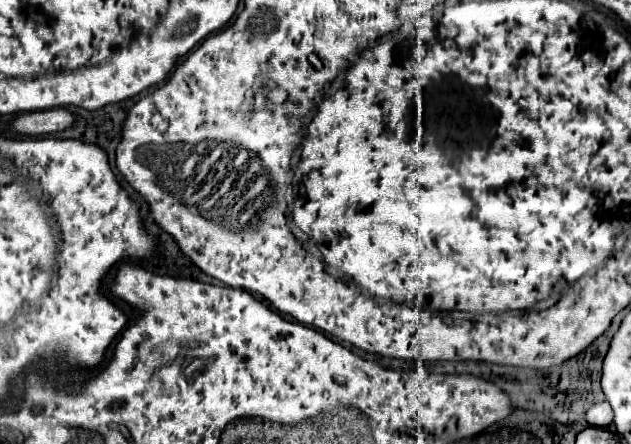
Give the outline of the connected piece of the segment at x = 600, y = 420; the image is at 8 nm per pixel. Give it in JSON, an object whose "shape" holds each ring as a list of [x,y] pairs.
{"shape":[[[599,402],[599,404],[593,404],[589,410],[587,410],[587,422],[591,426],[599,426],[599,428],[607,428],[611,426],[613,422],[613,410],[609,406],[609,402]]]}

